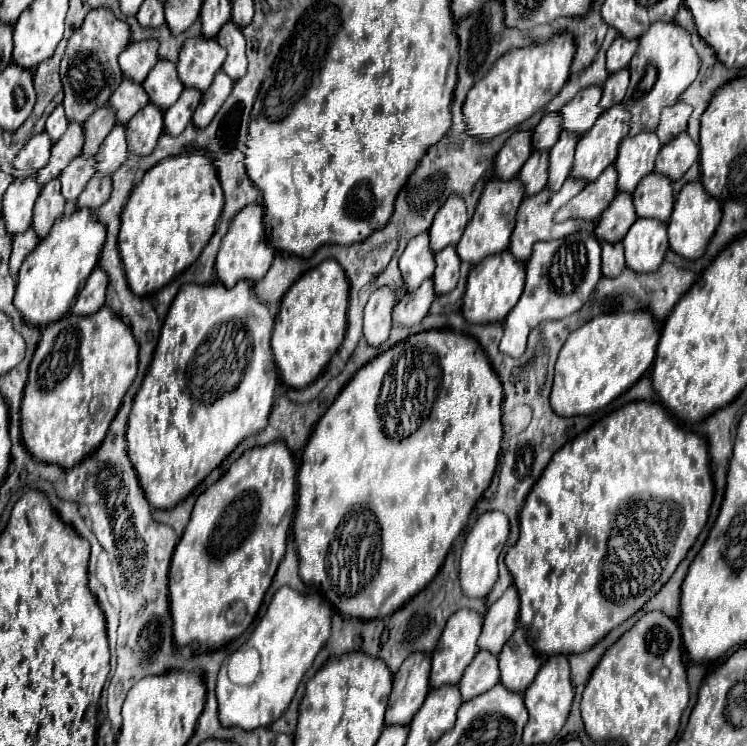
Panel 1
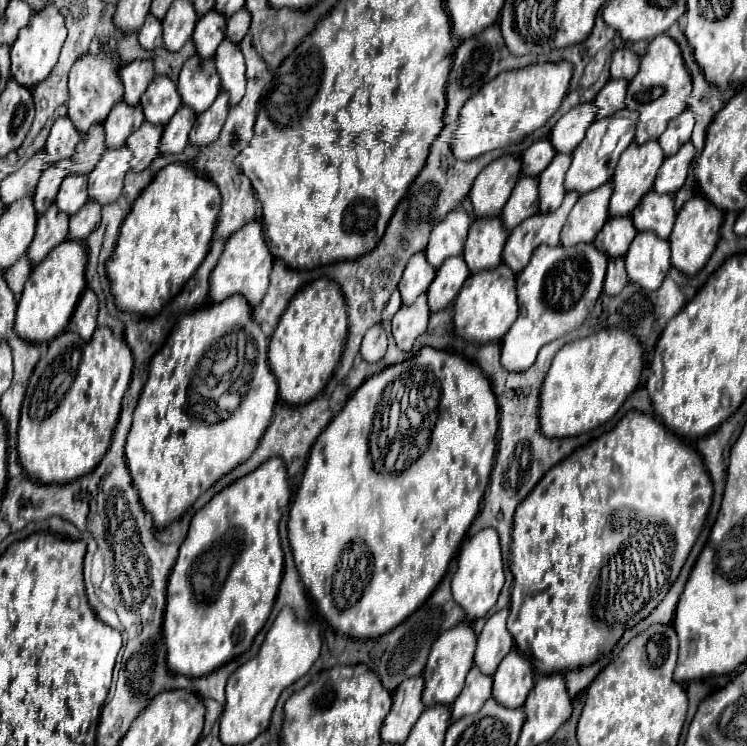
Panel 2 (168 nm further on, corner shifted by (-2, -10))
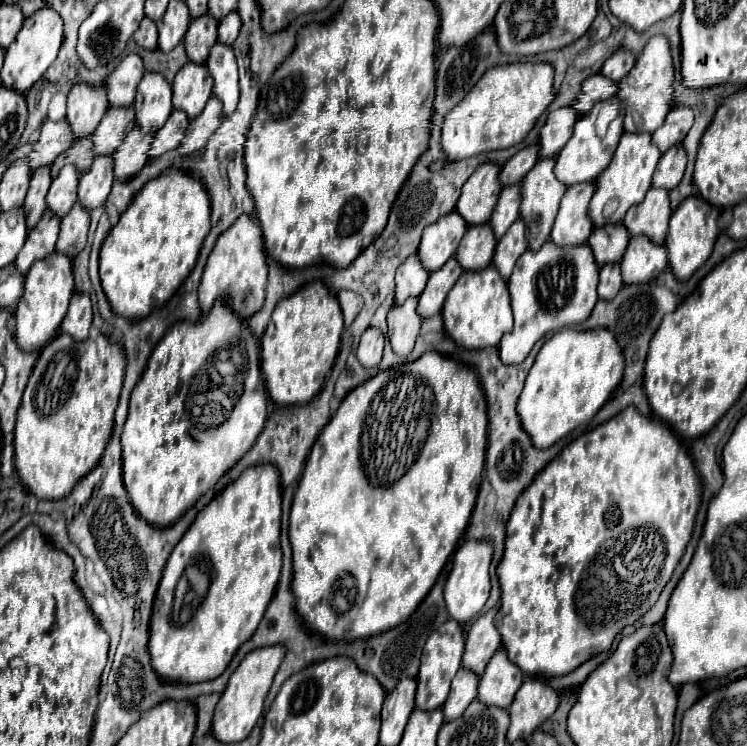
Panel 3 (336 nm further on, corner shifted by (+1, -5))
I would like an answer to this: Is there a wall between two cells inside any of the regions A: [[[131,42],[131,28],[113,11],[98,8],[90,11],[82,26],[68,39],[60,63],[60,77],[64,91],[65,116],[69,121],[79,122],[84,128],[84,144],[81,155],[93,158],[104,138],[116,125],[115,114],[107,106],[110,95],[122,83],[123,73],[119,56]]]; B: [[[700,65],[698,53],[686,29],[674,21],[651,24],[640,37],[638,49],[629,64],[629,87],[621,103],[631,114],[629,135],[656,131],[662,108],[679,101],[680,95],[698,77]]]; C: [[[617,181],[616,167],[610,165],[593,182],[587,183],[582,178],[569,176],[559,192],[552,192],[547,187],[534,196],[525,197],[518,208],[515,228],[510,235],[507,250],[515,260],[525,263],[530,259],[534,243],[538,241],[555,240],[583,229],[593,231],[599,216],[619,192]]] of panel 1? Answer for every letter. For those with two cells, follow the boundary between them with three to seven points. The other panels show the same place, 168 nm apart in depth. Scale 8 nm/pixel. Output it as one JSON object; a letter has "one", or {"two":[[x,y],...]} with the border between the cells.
{"A":{"two":[[106,105],[97,107],[82,124]]},"B":"one","C":{"two":[[586,182],[580,191],[556,211],[555,217],[559,221],[572,218],[594,223]]}}

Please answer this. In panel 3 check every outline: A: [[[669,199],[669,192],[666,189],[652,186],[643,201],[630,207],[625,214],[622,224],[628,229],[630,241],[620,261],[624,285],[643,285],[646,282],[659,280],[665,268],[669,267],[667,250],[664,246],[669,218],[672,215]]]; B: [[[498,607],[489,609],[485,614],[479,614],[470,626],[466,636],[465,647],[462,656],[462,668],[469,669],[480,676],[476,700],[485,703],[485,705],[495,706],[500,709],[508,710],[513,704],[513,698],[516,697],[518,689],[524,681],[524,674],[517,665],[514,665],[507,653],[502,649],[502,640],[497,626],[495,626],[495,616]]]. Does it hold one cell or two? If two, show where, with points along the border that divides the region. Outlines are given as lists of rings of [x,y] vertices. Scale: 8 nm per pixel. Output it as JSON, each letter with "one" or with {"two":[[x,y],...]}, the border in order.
{"A":{"two":[[630,236],[643,235],[656,244],[663,245]]},"B":{"two":[[501,648],[490,657],[480,676]]}}

